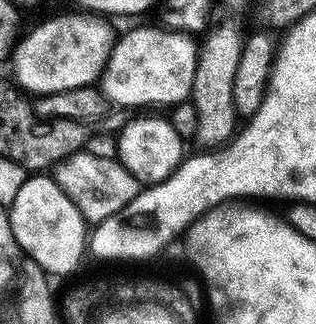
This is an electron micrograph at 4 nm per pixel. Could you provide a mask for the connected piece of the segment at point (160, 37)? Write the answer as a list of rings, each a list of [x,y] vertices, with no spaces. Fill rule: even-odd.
[[[164,26],[135,27],[116,38],[115,48],[101,74],[101,95],[108,104],[147,109],[150,103],[174,105],[190,100],[199,60],[199,43],[193,36],[186,35],[186,30],[175,31],[179,29]]]

